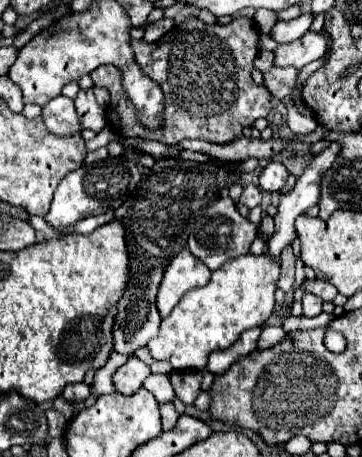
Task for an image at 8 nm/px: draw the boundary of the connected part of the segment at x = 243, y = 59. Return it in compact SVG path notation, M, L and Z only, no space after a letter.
M189 18L165 34L157 44L131 40L135 60L145 76L149 76L165 94L163 122L157 130L141 126L137 108L125 96L121 74L109 66L99 66L91 78L95 86L103 86L111 94L107 118L113 130L123 138L145 138L175 146L185 138L199 138L215 144L227 144L241 136L243 128L251 128L257 118L271 112L271 94L251 78L259 32L251 18L235 18L231 24L209 26L199 18Z

